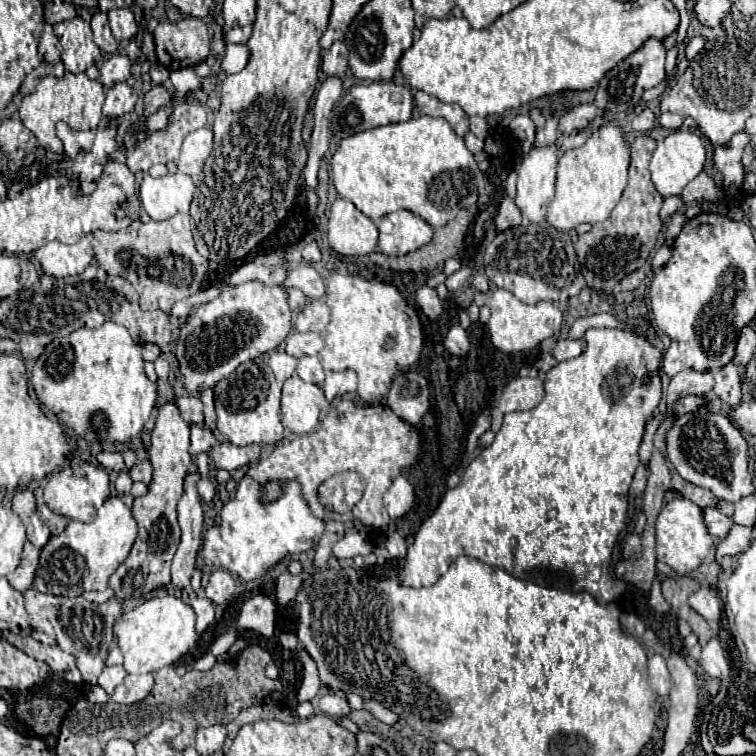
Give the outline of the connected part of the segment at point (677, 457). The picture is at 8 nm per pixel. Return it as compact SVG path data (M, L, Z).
M701 408L679 416L667 434L667 454L685 480L711 490L719 500L739 502L755 492L749 472L749 444L741 430L723 414Z

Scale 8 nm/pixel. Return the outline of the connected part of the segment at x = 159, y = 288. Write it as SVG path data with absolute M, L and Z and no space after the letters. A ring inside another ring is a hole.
M175 214L173 218L165 222L147 222L143 224L141 220L135 220L129 228L119 230L119 232L93 232L93 250L97 264L113 276L127 278L135 290L139 292L139 304L143 310L163 310L169 312L171 306L177 300L183 300L191 294L195 294L201 288L201 282L207 272L207 260L195 250L191 226L189 226L189 214Z

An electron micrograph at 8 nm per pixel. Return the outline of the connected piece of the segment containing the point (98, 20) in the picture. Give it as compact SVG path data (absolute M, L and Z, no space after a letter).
M97 12L97 14L91 18L91 30L93 30L93 40L95 40L95 44L97 44L103 52L113 54L113 52L117 50L117 40L113 38L111 28L109 28L109 24L107 24L107 14Z

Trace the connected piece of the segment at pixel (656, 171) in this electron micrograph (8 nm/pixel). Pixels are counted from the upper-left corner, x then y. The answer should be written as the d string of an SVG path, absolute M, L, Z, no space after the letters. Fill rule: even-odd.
M677 130L677 132L669 134L663 142L659 142L659 146L651 158L651 166L649 166L651 180L663 198L681 194L681 190L703 170L703 164L705 164L705 148L703 148L701 138L693 132Z

